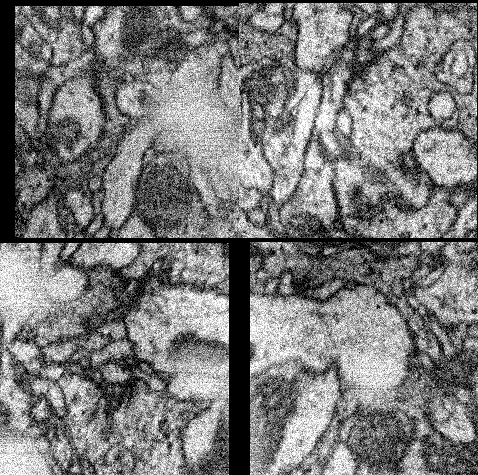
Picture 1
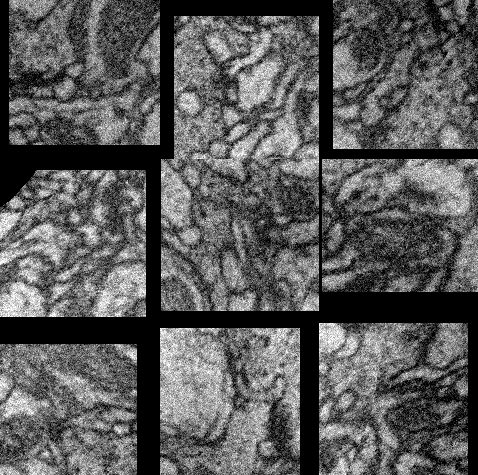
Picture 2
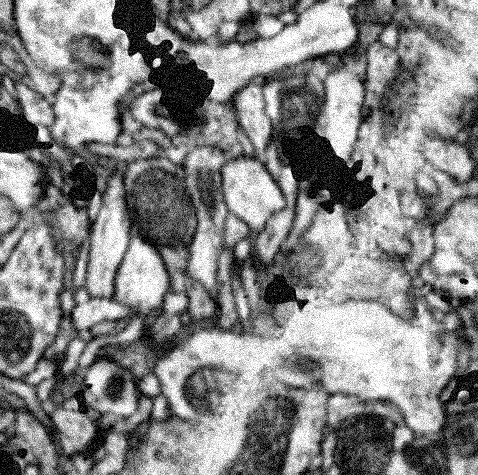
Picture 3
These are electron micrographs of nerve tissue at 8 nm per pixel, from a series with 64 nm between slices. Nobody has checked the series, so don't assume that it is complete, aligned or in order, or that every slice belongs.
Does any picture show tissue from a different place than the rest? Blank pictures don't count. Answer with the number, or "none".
none

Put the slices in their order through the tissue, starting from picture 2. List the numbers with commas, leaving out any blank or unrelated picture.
2, 1, 3

